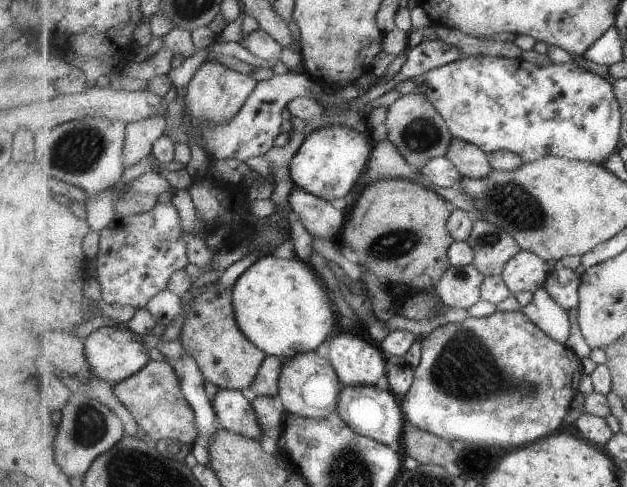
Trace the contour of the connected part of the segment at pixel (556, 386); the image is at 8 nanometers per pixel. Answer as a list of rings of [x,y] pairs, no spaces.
[[[522,310],[516,312],[495,311],[491,315],[480,318],[467,316],[463,321],[447,323],[437,327],[430,334],[422,337],[422,344],[422,358],[419,366],[415,369],[413,386],[407,392],[407,396],[401,399],[403,412],[408,425],[417,426],[421,430],[426,430],[450,442],[463,440],[464,442],[473,442],[473,444],[497,444],[497,446],[503,446],[507,450],[513,450],[513,448],[527,446],[527,444],[533,444],[535,440],[541,440],[541,438],[549,436],[547,432],[557,433],[557,430],[563,426],[565,417],[572,410],[571,402],[579,392],[579,386],[581,386],[581,380],[583,380],[583,360],[577,357],[577,352],[545,334],[529,316],[525,316]]]

